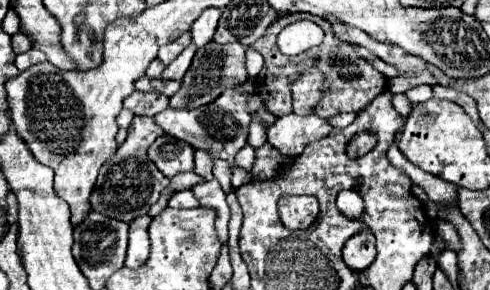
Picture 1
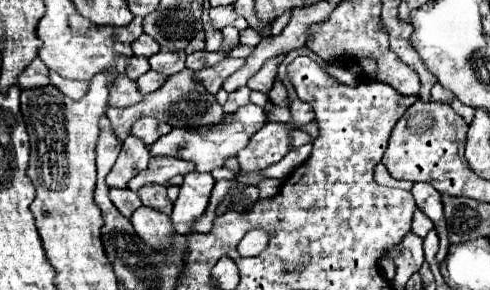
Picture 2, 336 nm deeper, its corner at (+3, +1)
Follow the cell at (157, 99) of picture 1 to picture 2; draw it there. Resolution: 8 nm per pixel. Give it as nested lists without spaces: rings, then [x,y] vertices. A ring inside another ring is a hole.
[[[149,70],[145,72],[139,80],[137,80],[137,86],[139,86],[139,92],[141,94],[149,94],[149,92],[155,92],[159,90],[163,84],[165,84],[165,74],[161,72],[155,72],[155,70]]]

